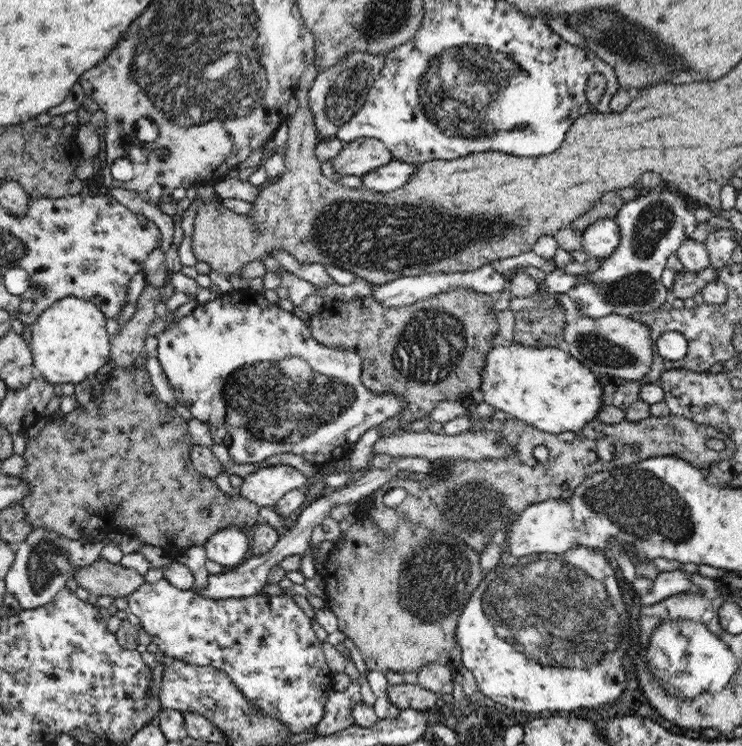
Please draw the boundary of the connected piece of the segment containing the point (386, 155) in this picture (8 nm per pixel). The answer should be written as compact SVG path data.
M360 137L355 141L345 143L333 166L343 176L362 177L366 172L387 166L393 162L392 151L381 140Z

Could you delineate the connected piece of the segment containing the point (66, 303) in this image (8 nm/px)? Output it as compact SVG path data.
M65 297L49 306L37 318L31 327L32 338L29 348L36 368L40 369L42 377L48 379L52 384L68 383L78 384L91 374L98 372L110 358L111 335L106 329L106 315L104 312L88 300L75 297Z

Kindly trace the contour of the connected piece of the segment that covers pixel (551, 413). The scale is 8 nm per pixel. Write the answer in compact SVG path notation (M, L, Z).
M512 340L507 346L496 343L485 356L482 368L479 370L479 390L483 402L492 408L502 410L507 416L516 417L522 422L535 426L544 433L556 434L565 431L578 432L590 421L603 405L601 401L601 386L596 374L588 367L582 366L570 355L565 347L524 345Z

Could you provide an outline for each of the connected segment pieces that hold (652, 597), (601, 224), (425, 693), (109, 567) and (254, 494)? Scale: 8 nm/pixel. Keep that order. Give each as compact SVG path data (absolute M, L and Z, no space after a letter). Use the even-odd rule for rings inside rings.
M684 569L662 571L657 578L653 580L651 591L639 595L639 604L654 604L663 598L668 598L681 592L688 592L688 590L694 592L696 586L694 586L694 582L692 582L689 574L684 571Z
M612 218L594 222L581 236L584 251L597 260L610 258L621 240L621 229Z
M389 684L388 699L390 703L401 710L413 709L414 711L425 711L435 706L439 696L417 684L416 686L403 684Z
M104 558L74 569L71 578L90 594L112 598L130 596L145 583L144 577L135 570L124 568L119 563L112 564Z
M286 464L271 465L246 475L238 494L259 507L270 509L290 490L305 486L306 479L295 467Z

